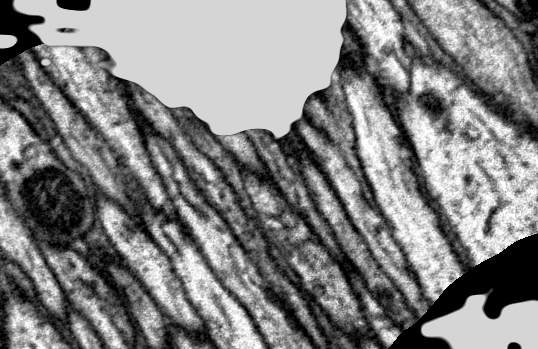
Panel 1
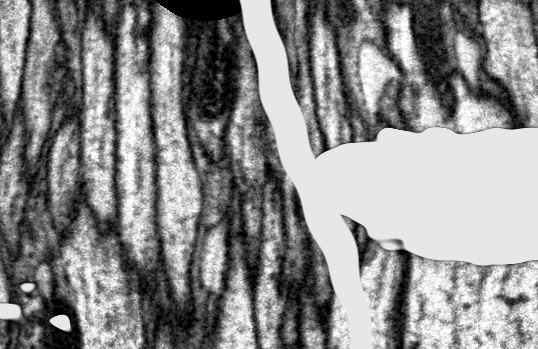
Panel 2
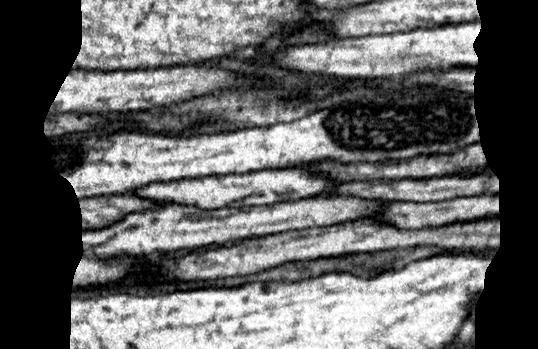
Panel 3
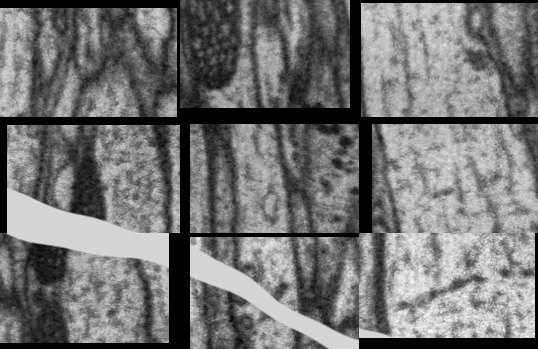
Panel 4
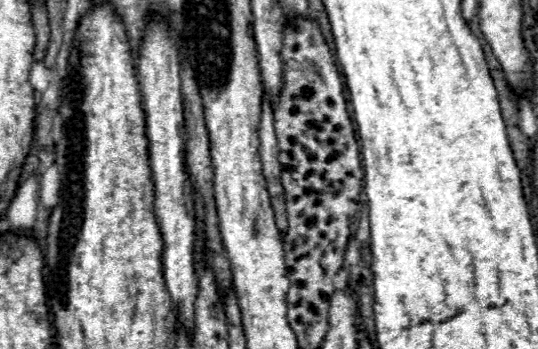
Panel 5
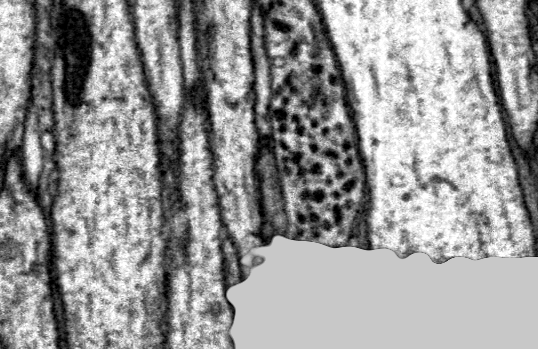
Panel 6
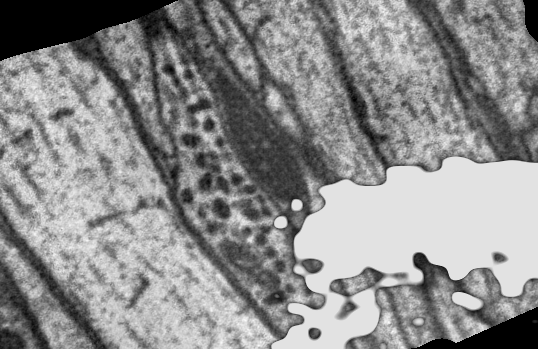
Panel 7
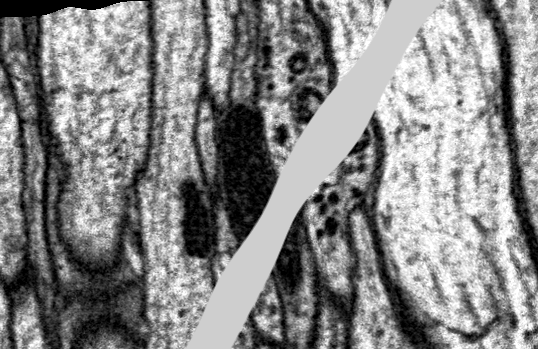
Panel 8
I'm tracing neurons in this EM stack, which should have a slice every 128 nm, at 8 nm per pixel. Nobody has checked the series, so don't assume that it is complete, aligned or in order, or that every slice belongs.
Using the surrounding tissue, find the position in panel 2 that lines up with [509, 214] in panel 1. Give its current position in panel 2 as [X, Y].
[467, 324]

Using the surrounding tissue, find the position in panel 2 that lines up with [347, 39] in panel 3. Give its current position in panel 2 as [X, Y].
[121, 100]

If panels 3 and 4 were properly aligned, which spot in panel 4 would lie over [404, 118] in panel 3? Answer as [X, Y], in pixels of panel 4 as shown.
[210, 19]

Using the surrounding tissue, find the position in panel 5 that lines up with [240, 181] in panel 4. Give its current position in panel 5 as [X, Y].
[222, 190]

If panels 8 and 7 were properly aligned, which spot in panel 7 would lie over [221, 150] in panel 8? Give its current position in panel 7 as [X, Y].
[299, 173]

